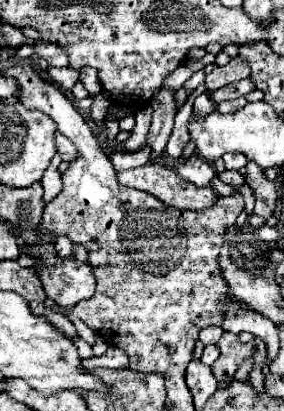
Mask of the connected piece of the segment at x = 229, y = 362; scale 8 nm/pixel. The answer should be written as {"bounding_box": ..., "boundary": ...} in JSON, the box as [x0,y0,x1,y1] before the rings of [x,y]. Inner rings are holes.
{"bounding_box":[211,333,265,381],"boundary":[[[223,333],[223,337],[219,339],[217,343],[221,355],[219,359],[215,361],[215,365],[211,367],[217,381],[231,381],[237,367],[247,359],[247,357],[255,357],[255,363],[261,363],[265,361],[265,343],[261,339],[251,339],[249,343],[241,343],[239,341],[239,335],[235,333]]]}

